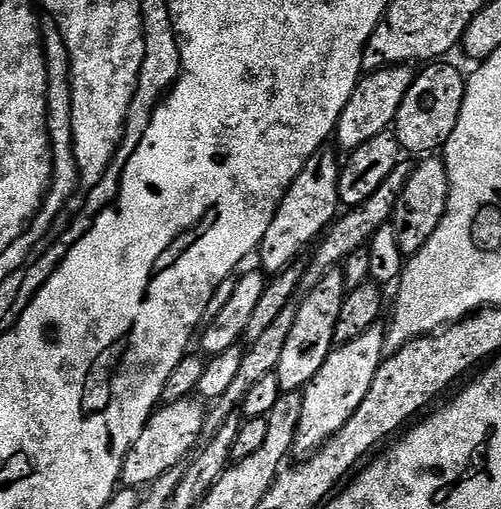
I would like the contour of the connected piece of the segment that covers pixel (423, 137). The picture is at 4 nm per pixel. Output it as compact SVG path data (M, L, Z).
M434 60L422 70L425 71L422 74L420 71L414 77L411 88L407 88L407 96L403 96L399 104L395 123L397 142L406 155L429 156L440 151L451 132L455 132L465 99L466 75L461 75L449 60Z

